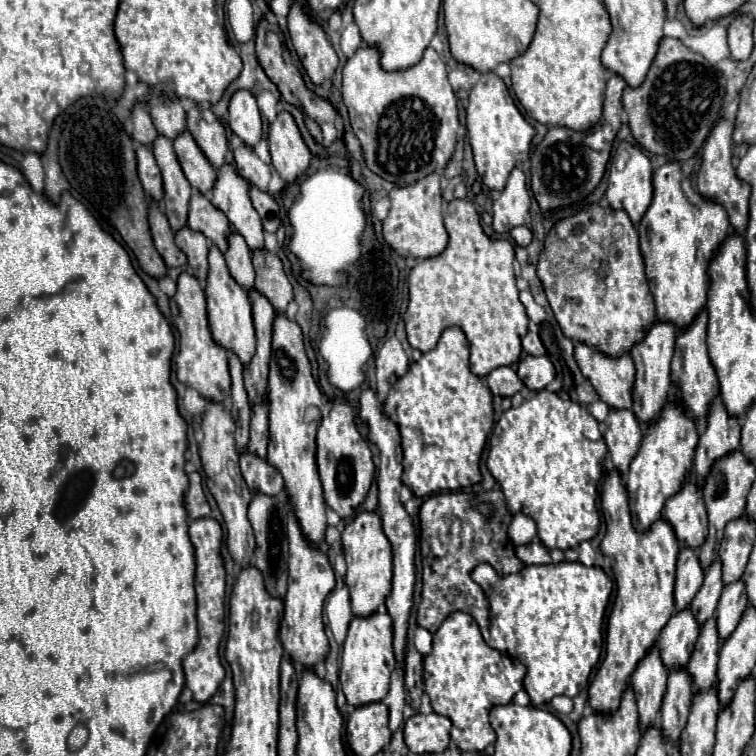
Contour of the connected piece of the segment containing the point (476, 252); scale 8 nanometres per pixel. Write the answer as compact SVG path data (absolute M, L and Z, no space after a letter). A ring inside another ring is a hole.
M453 198L447 206L445 228L449 232L447 248L433 258L419 260L409 274L409 306L405 314L405 330L407 340L413 348L421 352L429 352L439 342L439 332L449 326L459 326L469 344L471 344L471 372L485 378L493 368L511 366L521 356L521 338L527 334L527 312L519 300L519 290L515 284L513 260L515 250L503 238L489 238L479 222L479 214L475 212L473 202Z

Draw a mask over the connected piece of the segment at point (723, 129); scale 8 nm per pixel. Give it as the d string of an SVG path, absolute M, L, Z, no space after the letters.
M721 118L717 122L717 126L711 130L711 134L709 134L709 138L705 142L705 148L703 148L703 162L701 162L701 170L697 174L697 186L699 186L699 192L705 198L723 204L727 214L729 214L731 226L737 232L743 232L745 226L747 226L747 218L749 218L749 194L751 194L751 186L735 174L735 168L731 164L731 158L733 158L733 154L731 154L733 126L735 124L731 120Z

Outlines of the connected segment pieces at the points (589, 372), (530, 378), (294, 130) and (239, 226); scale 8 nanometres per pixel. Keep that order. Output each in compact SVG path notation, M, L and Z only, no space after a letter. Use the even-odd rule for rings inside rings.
M579 342L575 344L575 360L603 402L611 408L631 408L635 366L627 352L621 356L607 356L595 346Z
M523 356L517 364L517 374L529 390L539 392L553 382L555 368L547 356Z
M283 110L277 114L275 122L269 126L267 142L269 142L273 166L285 182L293 182L301 174L305 174L311 160L311 152L291 112Z
M225 162L217 170L217 182L207 192L207 198L225 212L231 226L245 238L247 246L253 250L263 246L263 224L261 216L251 204L249 188L249 180L239 176L233 164Z

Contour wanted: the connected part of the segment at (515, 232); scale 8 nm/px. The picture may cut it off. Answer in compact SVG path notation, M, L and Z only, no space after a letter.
M515 226L511 230L511 236L517 242L517 246L527 246L531 242L531 230L529 230L529 226Z

